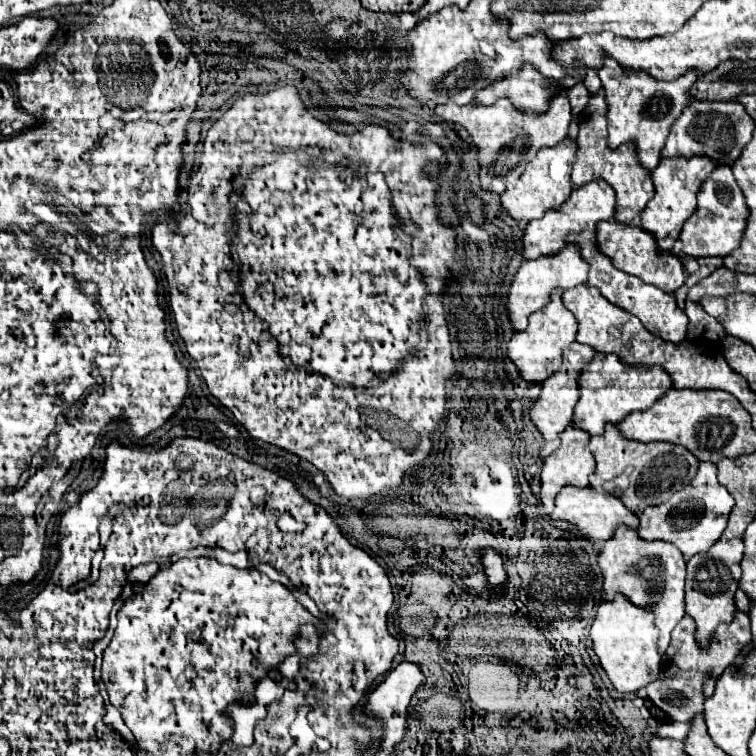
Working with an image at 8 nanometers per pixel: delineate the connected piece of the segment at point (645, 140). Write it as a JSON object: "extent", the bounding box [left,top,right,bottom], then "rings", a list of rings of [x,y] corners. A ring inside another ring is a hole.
{"extent":[599,58,697,172],"rings":[[[605,58],[605,64],[599,70],[599,78],[607,100],[607,120],[609,120],[607,146],[613,150],[617,148],[617,144],[625,142],[635,144],[641,166],[651,172],[653,168],[657,168],[661,160],[661,146],[665,146],[665,138],[669,134],[673,118],[677,118],[677,114],[681,114],[685,104],[689,104],[691,100],[687,92],[695,84],[697,74],[689,72],[685,74],[685,78],[677,78],[677,82],[657,82],[647,74],[625,74],[621,66],[617,66],[617,62]]]}

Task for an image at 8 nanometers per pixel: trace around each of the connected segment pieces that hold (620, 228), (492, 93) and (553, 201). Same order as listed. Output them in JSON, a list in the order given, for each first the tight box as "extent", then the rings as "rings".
[{"extent":[595,220,685,294],"rings":[[[607,220],[607,222],[597,222],[595,234],[597,234],[595,240],[597,240],[599,252],[609,256],[617,270],[623,270],[623,272],[627,272],[631,276],[637,276],[643,282],[653,284],[653,286],[661,288],[663,292],[667,292],[667,294],[671,294],[679,286],[683,286],[683,282],[685,282],[683,262],[679,258],[671,256],[669,252],[659,254],[657,252],[657,242],[649,232],[645,232],[645,230],[637,228],[637,226],[625,226],[625,224]]]},{"extent":[473,64,561,114],"rings":[[[523,64],[519,72],[477,90],[473,104],[489,106],[495,102],[495,98],[509,98],[517,110],[543,114],[549,108],[551,98],[555,98],[561,88],[561,82],[539,74],[533,64]]]},{"extent":[501,138,577,222],"rings":[[[569,138],[549,150],[539,150],[539,154],[527,164],[525,172],[501,194],[503,210],[517,222],[531,222],[535,218],[541,218],[547,210],[557,210],[573,190],[571,166],[575,158],[577,158],[577,142]]]}]

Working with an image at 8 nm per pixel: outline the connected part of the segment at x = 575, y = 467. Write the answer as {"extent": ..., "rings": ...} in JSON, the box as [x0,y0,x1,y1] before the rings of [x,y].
{"extent":[541,426,595,514],"rings":[[[568,426],[559,437],[561,440],[559,450],[555,450],[545,460],[543,470],[541,470],[541,508],[543,508],[545,514],[553,512],[555,496],[563,486],[571,484],[571,486],[577,486],[577,488],[585,488],[589,484],[589,474],[593,474],[593,466],[595,466],[593,454],[589,452],[588,447],[591,436],[587,432]]]}

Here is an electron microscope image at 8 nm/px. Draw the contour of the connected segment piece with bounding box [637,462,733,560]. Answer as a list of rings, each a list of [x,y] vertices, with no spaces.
[[[701,462],[699,470],[687,486],[683,486],[679,492],[675,492],[665,504],[649,506],[639,516],[639,528],[637,534],[643,540],[663,540],[675,544],[683,558],[689,560],[697,552],[707,552],[717,538],[723,534],[727,526],[729,512],[733,508],[733,496],[717,482],[717,472],[711,462]]]

